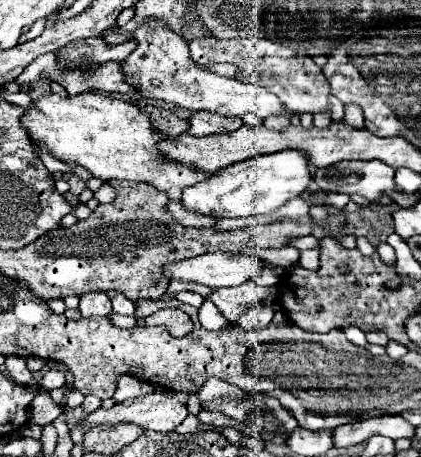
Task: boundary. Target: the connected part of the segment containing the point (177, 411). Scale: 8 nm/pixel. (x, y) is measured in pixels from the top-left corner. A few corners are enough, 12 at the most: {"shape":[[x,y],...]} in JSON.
{"shape":[[151,393],[97,409],[89,427],[137,423],[173,431],[189,415],[175,395]]}

